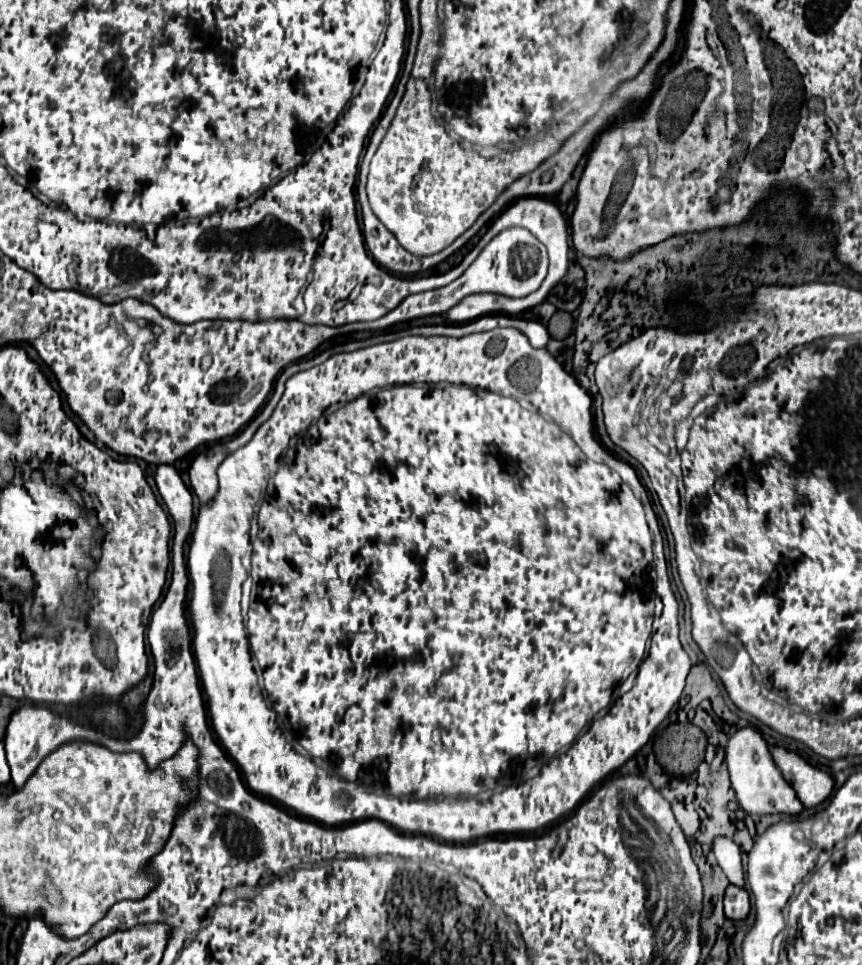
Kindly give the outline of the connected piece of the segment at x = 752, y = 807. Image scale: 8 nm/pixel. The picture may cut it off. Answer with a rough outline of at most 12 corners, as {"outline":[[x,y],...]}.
{"outline":[[740,728],[726,744],[738,802],[752,814],[800,814],[764,738]]}

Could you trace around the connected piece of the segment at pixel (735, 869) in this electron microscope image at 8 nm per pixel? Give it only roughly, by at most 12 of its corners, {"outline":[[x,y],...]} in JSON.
{"outline":[[730,838],[714,840],[714,856],[730,884],[744,888],[742,852]]}

